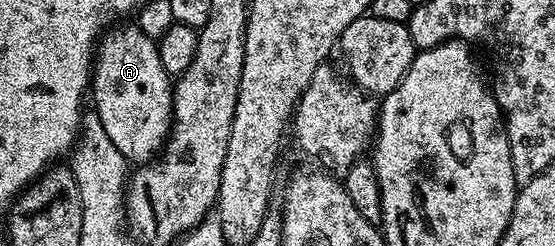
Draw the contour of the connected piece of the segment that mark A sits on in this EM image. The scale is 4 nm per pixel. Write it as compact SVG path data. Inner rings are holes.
M121 25L113 26L111 29L105 30L104 34L98 40L96 54L94 56L94 70L90 80L90 99L96 102L94 114L100 119L103 129L106 129L106 134L114 143L119 153L128 160L132 165L147 165L157 158L164 150L164 144L172 129L172 92L174 90L173 80L168 75L166 69L162 65L162 57L159 56L160 48L150 37L146 37L146 33L142 33L139 26L120 27Z

